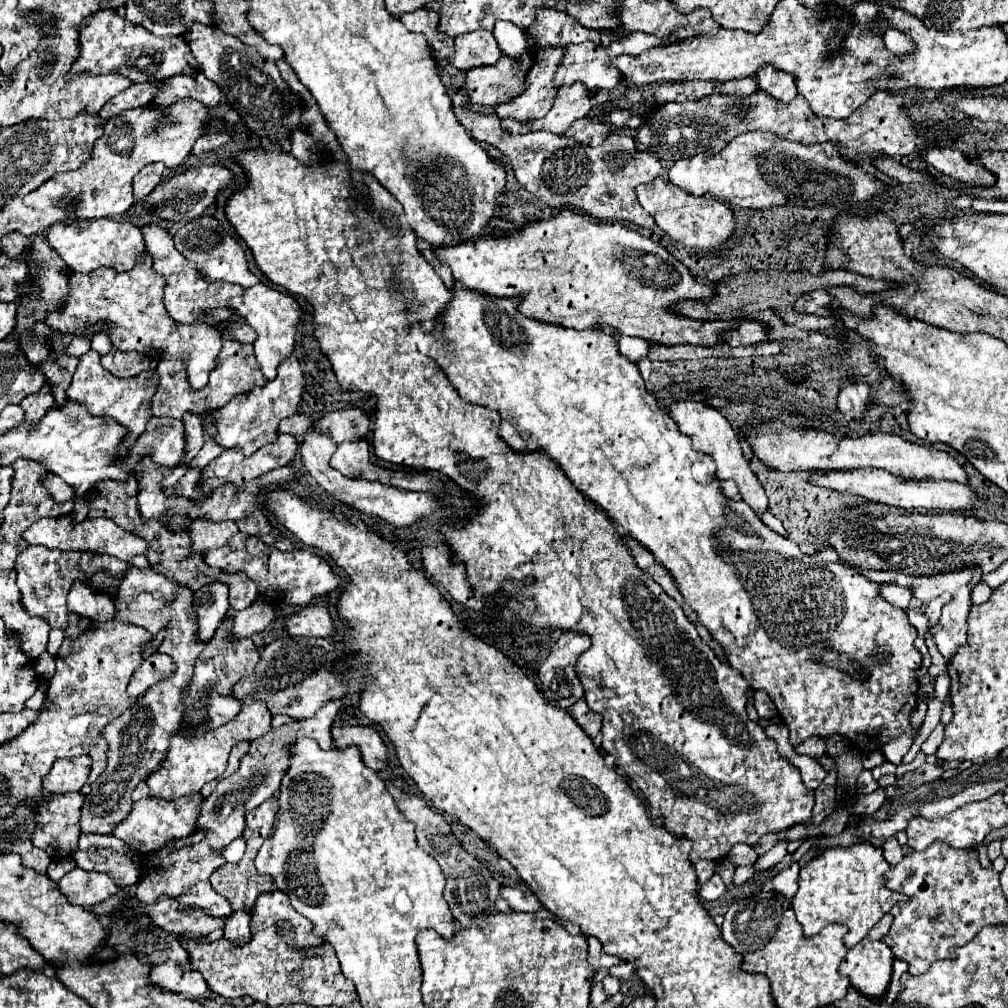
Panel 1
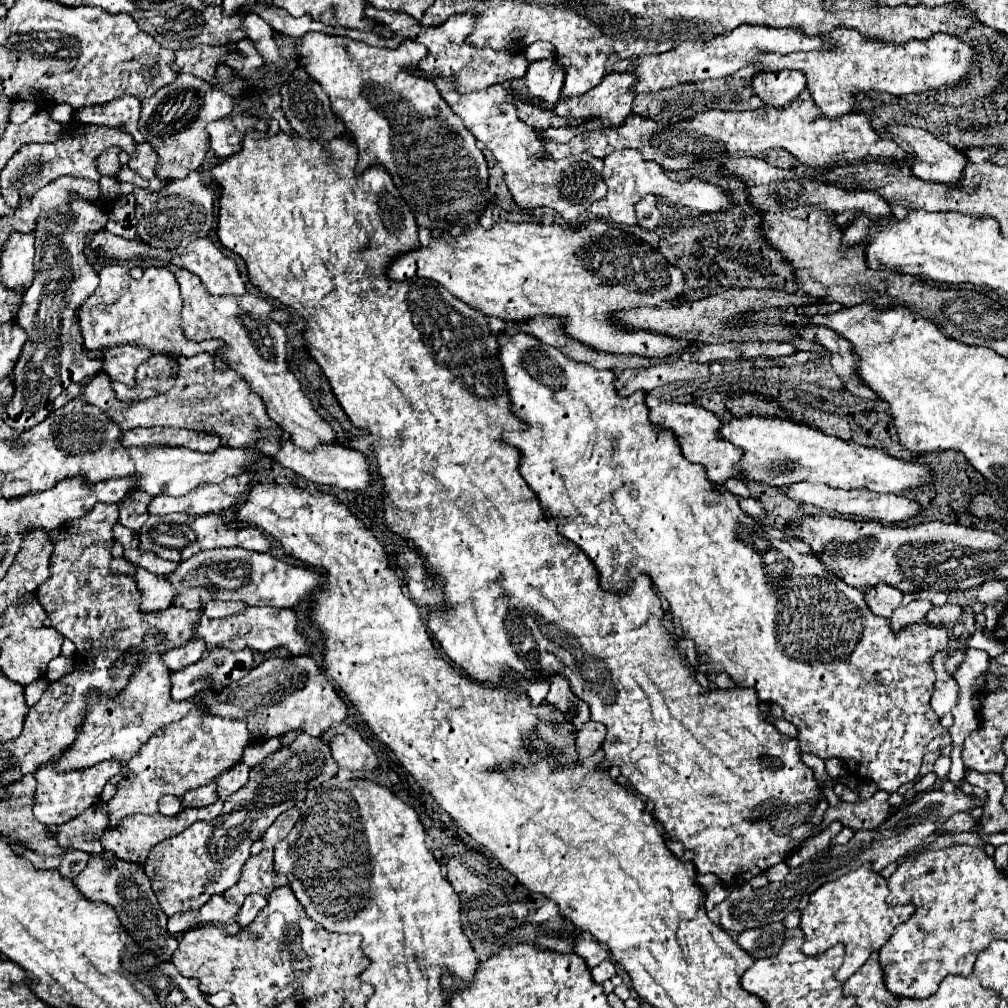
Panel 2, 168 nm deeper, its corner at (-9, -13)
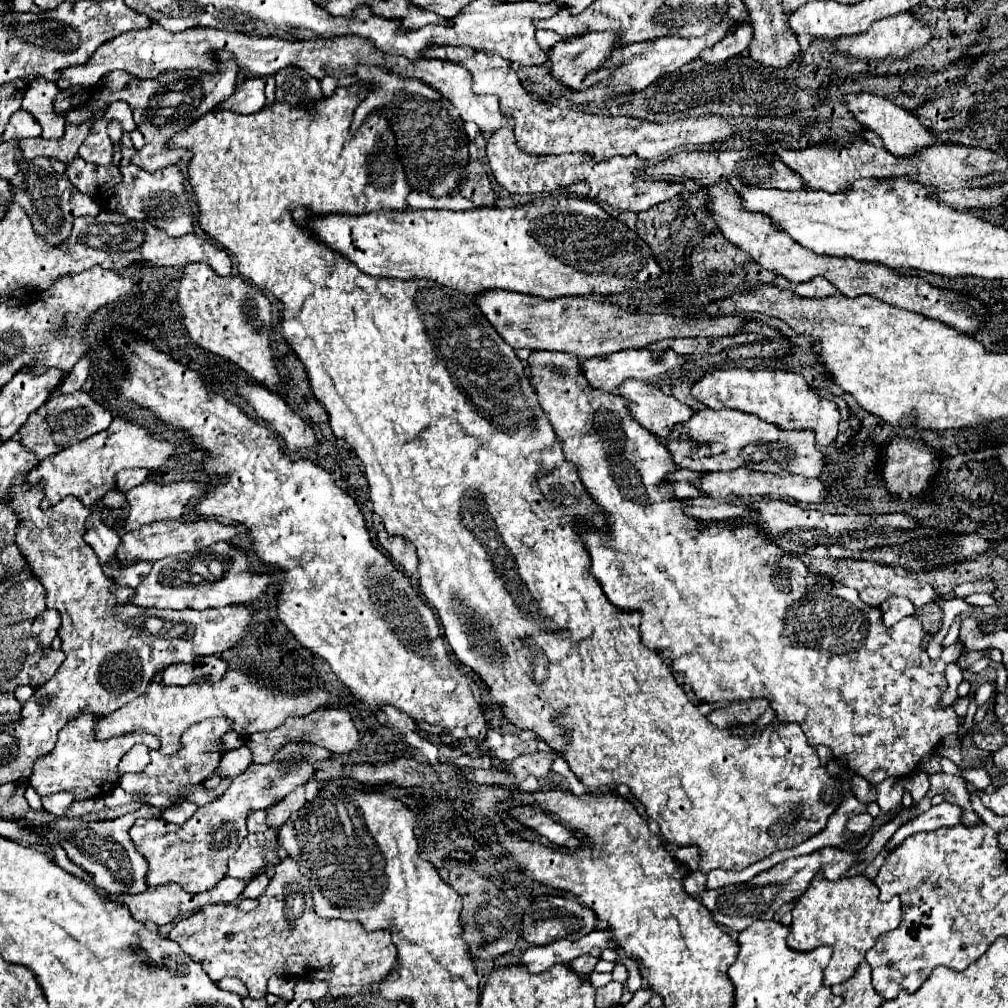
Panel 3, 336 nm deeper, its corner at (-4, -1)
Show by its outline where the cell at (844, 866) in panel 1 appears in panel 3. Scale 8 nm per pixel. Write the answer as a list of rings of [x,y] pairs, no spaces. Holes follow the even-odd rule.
[[[819,874],[819,876],[815,876],[815,880],[807,888],[807,892],[797,900],[791,914],[793,914],[793,924],[791,924],[791,934],[787,938],[787,944],[793,950],[807,952],[807,950],[813,950],[813,948],[823,946],[823,944],[833,946],[831,962],[825,968],[825,984],[833,986],[833,984],[839,984],[841,980],[847,980],[849,976],[853,976],[857,964],[865,958],[865,952],[875,944],[875,940],[881,934],[899,926],[899,922],[901,922],[901,902],[899,902],[899,896],[893,896],[889,902],[879,902],[879,888],[865,874],[841,878],[841,880],[835,880],[835,882],[831,882],[823,874]]]

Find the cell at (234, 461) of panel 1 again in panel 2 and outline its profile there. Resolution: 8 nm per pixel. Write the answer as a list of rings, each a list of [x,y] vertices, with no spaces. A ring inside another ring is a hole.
[[[246,472],[240,476],[226,478],[224,482],[218,482],[218,484],[198,486],[180,498],[170,498],[160,494],[160,496],[154,496],[154,500],[148,504],[148,514],[164,516],[172,512],[184,512],[192,516],[202,516],[210,512],[220,512],[234,506],[238,500],[242,502],[252,482],[254,482],[254,474]]]

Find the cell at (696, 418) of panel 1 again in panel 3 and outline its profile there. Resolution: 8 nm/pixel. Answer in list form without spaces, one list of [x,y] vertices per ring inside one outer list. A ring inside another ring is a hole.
[[[627,380],[627,384],[617,390],[617,394],[629,400],[633,418],[643,428],[657,434],[661,442],[667,442],[675,425],[686,422],[693,416],[693,410],[687,404],[639,380]]]

